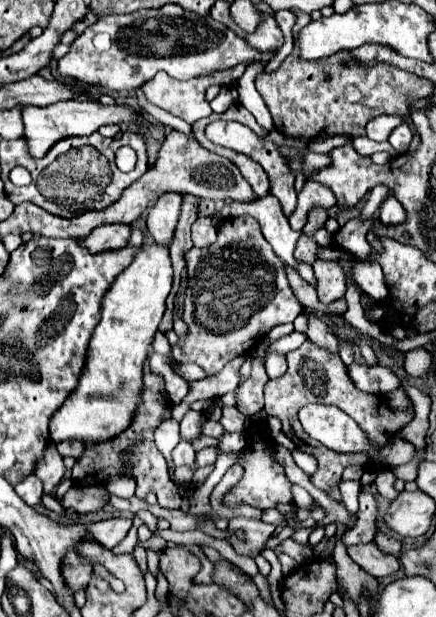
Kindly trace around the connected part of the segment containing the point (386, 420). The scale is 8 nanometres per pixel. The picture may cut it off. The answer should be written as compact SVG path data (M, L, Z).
M305 341L299 349L287 353L287 361L289 361L289 369L285 371L285 375L281 375L279 379L269 379L265 385L265 411L269 417L277 417L281 421L283 433L301 451L305 451L317 459L317 471L311 475L311 483L315 487L319 487L321 491L325 491L335 501L343 503L341 493L337 489L337 483L341 481L343 469L347 465L361 465L363 467L367 463L367 457L365 455L339 455L339 453L327 449L325 445L317 443L307 433L303 433L303 427L297 419L297 411L309 403L337 405L361 425L361 429L367 433L367 437L373 441L373 445L383 447L383 443L389 441L389 437L399 433L399 429L403 429L415 417L415 409L409 407L405 411L397 411L387 403L385 397L373 395L373 393L363 393L361 389L357 389L353 385L341 357L335 357L335 353L327 353L325 349L319 349L311 341Z

